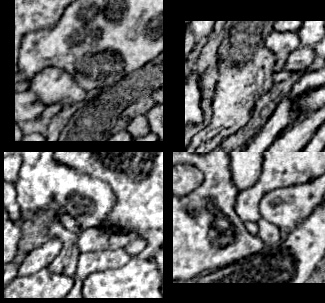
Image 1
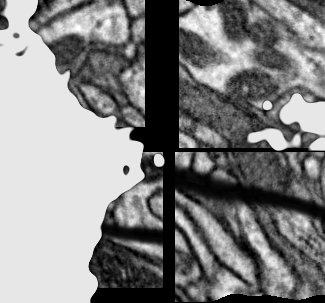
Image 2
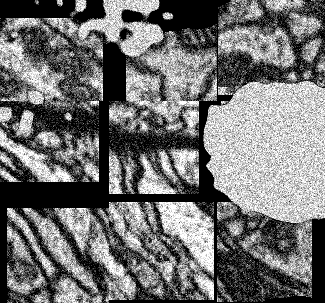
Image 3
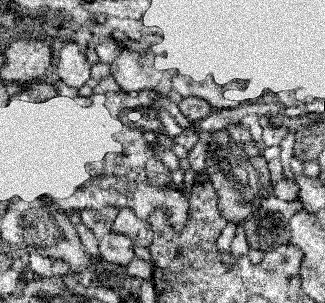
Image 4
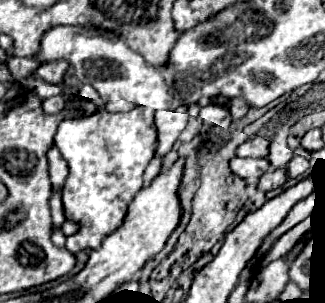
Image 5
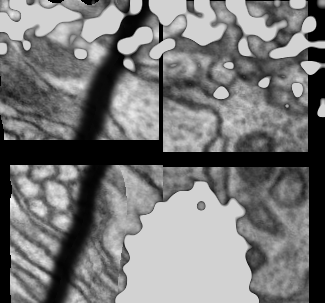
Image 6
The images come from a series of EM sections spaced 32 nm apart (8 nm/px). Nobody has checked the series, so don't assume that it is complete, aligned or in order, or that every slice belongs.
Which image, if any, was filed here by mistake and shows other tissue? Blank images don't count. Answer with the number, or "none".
4

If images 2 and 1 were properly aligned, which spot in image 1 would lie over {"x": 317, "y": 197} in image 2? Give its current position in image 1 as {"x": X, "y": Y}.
{"x": 198, "y": 49}

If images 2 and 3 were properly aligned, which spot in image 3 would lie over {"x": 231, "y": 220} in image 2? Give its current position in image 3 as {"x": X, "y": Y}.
{"x": 76, "y": 231}

